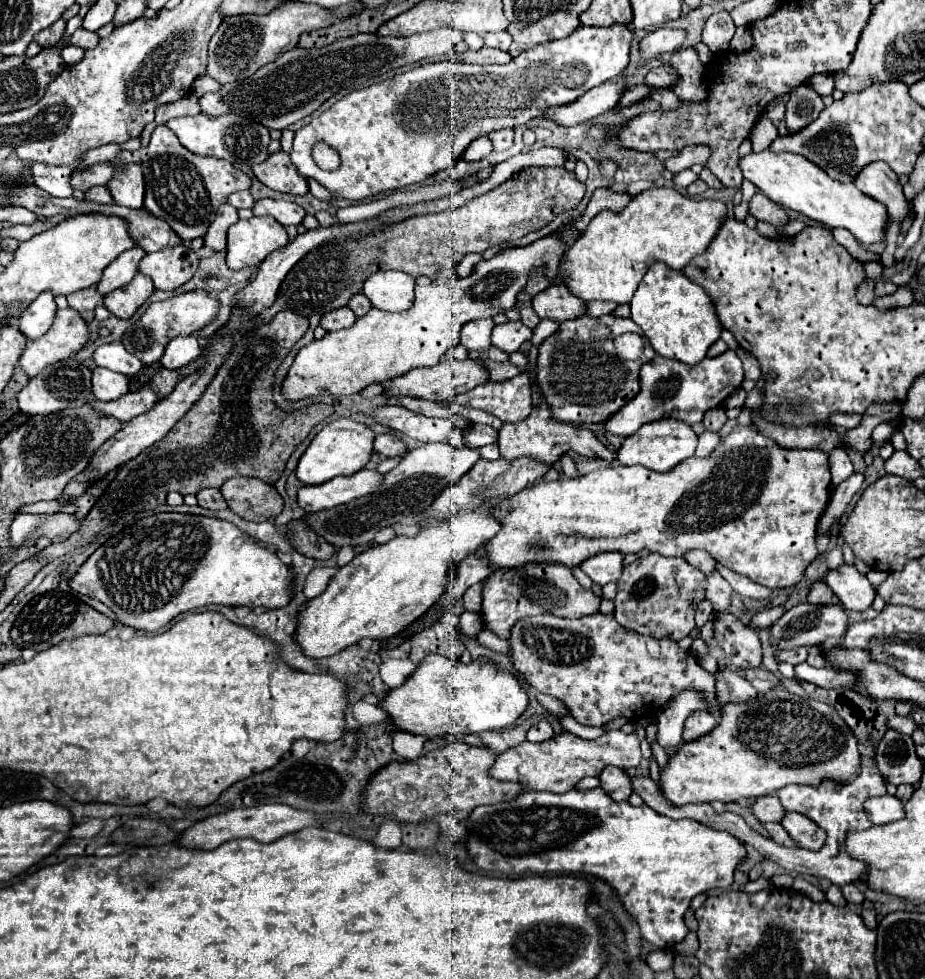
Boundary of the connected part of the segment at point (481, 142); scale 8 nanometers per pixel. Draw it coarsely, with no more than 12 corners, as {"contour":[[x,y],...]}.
{"contour":[[488,136],[476,138],[464,160],[482,160],[492,152]]}

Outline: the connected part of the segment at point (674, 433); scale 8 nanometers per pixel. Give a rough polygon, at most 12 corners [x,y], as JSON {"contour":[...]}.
{"contour":[[664,418],[624,438],[622,466],[668,472],[694,456],[698,436]]}

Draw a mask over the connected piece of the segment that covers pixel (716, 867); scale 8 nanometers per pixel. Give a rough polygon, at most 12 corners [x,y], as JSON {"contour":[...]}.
{"contour":[[602,788],[466,820],[488,872],[612,884],[644,940],[688,934],[744,844]]}

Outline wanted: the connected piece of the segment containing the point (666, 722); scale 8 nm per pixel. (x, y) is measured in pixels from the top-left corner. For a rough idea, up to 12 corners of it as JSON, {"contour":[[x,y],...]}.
{"contour":[[684,690],[658,714],[658,744],[680,744],[680,730],[696,710],[722,714],[698,690]]}

